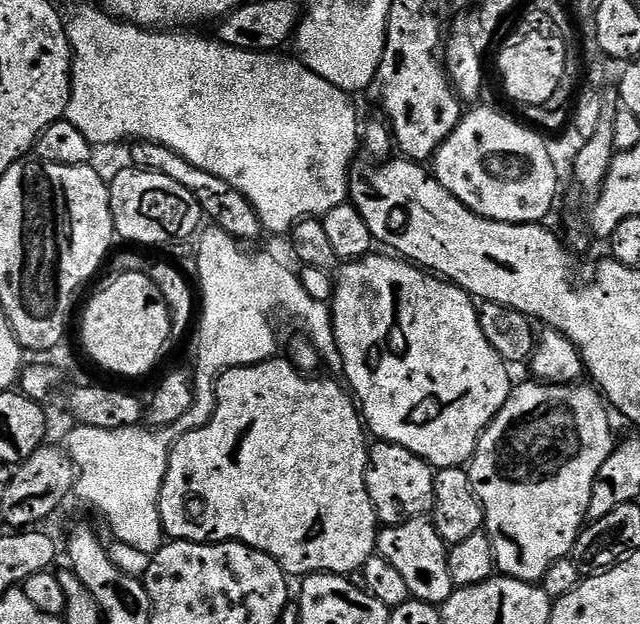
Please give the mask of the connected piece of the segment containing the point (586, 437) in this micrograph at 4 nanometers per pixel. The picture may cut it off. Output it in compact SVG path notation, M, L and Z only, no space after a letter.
M584 382L574 384L531 383L517 383L513 387L512 392L506 398L506 406L502 406L502 410L498 410L496 417L489 422L487 430L481 434L476 453L466 468L474 494L479 498L481 506L484 507L484 528L492 543L497 569L505 576L515 580L525 580L528 584L543 581L546 570L550 570L554 561L571 557L572 547L575 546L576 539L580 537L580 529L586 523L590 494L596 481L596 475L598 470L602 470L602 462L606 462L606 458L610 458L614 447L612 424L608 421L609 409L606 407L603 395L595 387L589 386L587 383L584 385Z

